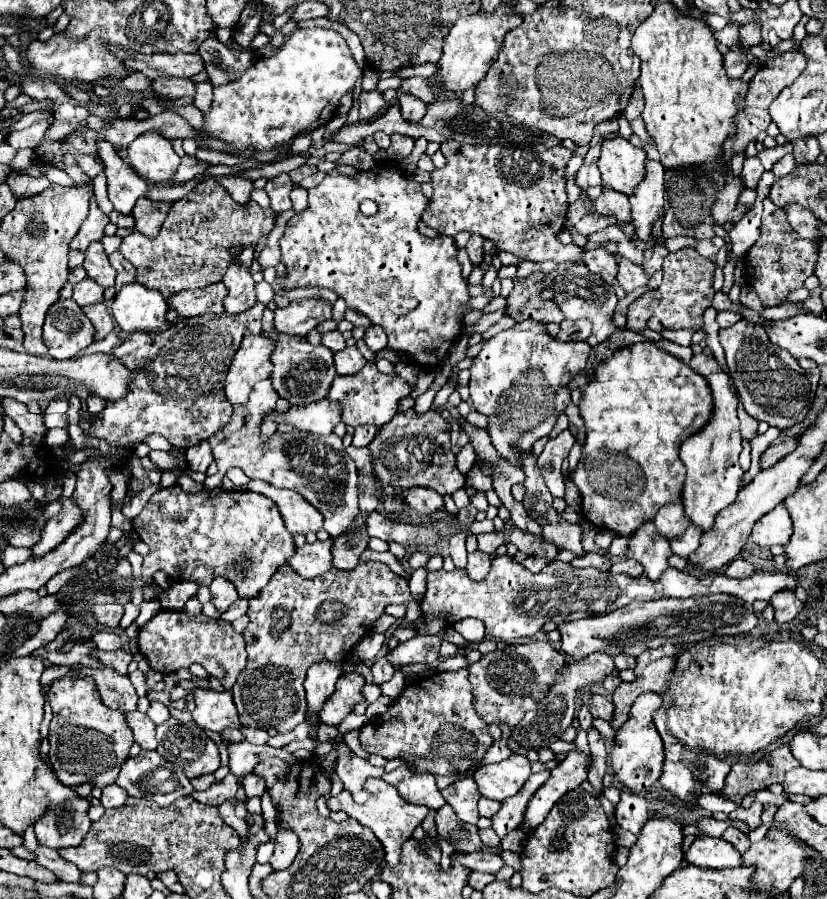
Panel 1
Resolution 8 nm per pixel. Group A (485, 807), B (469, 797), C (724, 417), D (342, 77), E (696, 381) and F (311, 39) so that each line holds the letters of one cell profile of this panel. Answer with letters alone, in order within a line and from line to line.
A
B
C
D F
E

